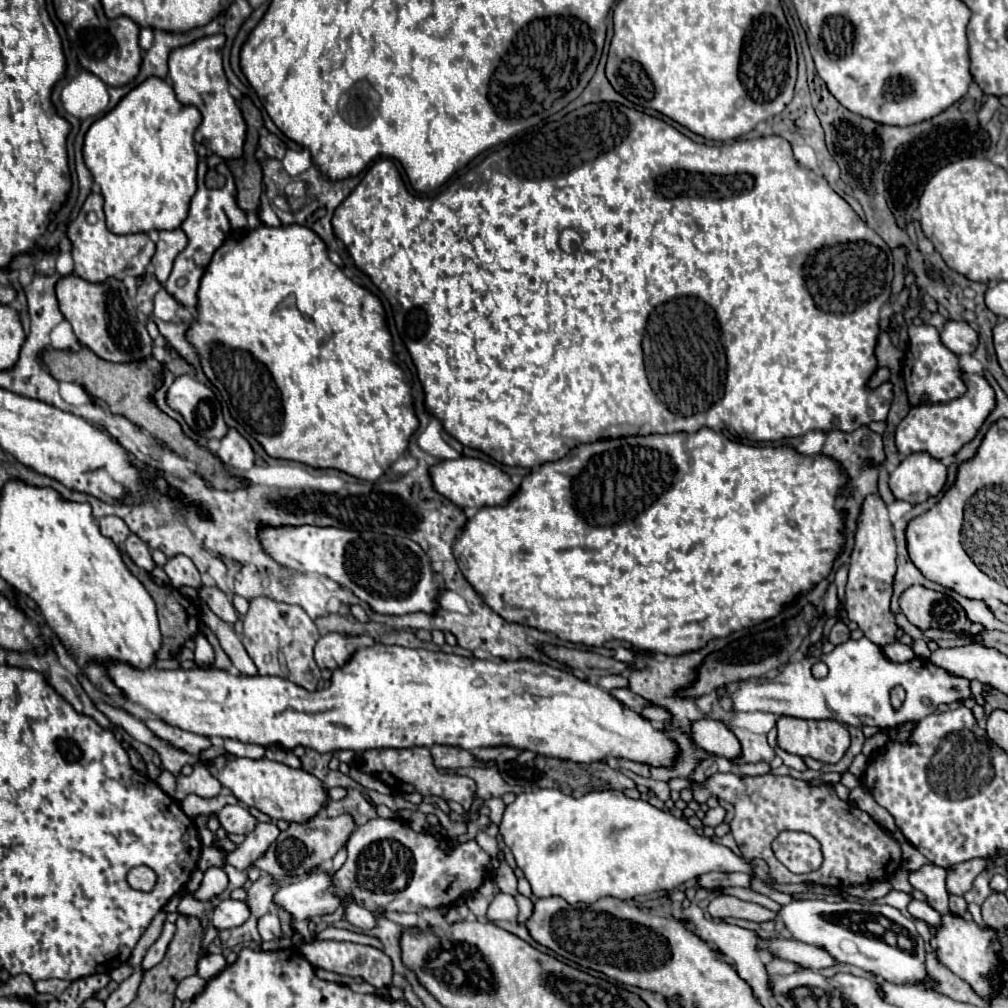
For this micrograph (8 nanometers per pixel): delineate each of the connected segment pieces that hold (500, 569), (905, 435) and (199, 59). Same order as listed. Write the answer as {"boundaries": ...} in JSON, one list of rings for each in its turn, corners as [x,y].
{"boundaries":[[[[702,428],[694,434],[676,432],[598,440],[592,444],[576,446],[570,450],[570,454],[566,454],[566,458],[558,462],[546,462],[538,470],[524,476],[518,490],[504,506],[480,508],[456,538],[454,558],[464,578],[474,586],[474,590],[478,590],[478,594],[482,594],[484,602],[508,622],[518,622],[522,626],[550,632],[560,640],[574,644],[604,648],[628,646],[632,650],[678,656],[704,648],[710,638],[722,638],[730,632],[776,616],[786,602],[802,592],[808,592],[816,582],[828,576],[832,562],[844,544],[840,532],[842,512],[834,508],[836,496],[844,482],[846,476],[838,462],[828,456],[800,456],[796,450],[784,446],[746,446],[732,442],[722,432],[714,432],[710,428]]],[[[962,372],[962,380],[966,384],[966,394],[962,394],[960,398],[954,398],[950,402],[922,400],[920,404],[910,408],[906,418],[896,428],[896,450],[902,456],[926,452],[932,458],[948,464],[952,460],[952,456],[960,450],[960,446],[974,438],[976,430],[982,426],[982,422],[986,420],[990,410],[996,406],[994,390],[978,374]]],[[[214,34],[204,36],[188,46],[174,48],[168,58],[168,70],[170,70],[168,76],[176,92],[176,98],[184,104],[196,106],[202,114],[202,122],[196,128],[194,140],[216,152],[220,158],[240,158],[246,136],[246,124],[240,108],[236,106],[236,100],[228,92],[228,80],[222,70],[224,42],[226,42],[224,34]]]]}

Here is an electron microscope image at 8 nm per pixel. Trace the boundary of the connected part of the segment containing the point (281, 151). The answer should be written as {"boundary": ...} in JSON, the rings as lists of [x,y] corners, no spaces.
{"boundary":[[[266,134],[266,136],[260,136],[260,142],[258,142],[260,150],[268,156],[268,158],[276,158],[276,160],[282,160],[284,154],[286,154],[286,146],[284,142],[274,136],[274,134]]]}

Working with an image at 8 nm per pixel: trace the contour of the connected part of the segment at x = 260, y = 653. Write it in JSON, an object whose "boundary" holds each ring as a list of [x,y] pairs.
{"boundary":[[[258,596],[250,600],[250,608],[244,616],[244,632],[242,644],[248,656],[254,660],[258,674],[262,676],[278,676],[302,686],[304,690],[314,692],[320,682],[320,668],[312,658],[314,644],[320,634],[310,620],[310,616],[300,608],[286,602],[278,602],[266,596]]]}

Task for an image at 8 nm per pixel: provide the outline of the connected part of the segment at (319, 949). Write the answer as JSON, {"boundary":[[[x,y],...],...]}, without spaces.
{"boundary":[[[312,940],[312,942],[300,944],[298,950],[310,964],[314,964],[318,968],[336,972],[340,976],[352,976],[352,978],[360,976],[376,988],[384,988],[390,984],[392,962],[382,950],[378,950],[374,946],[364,946],[364,944],[354,944],[354,942],[334,942],[334,940]]]}

